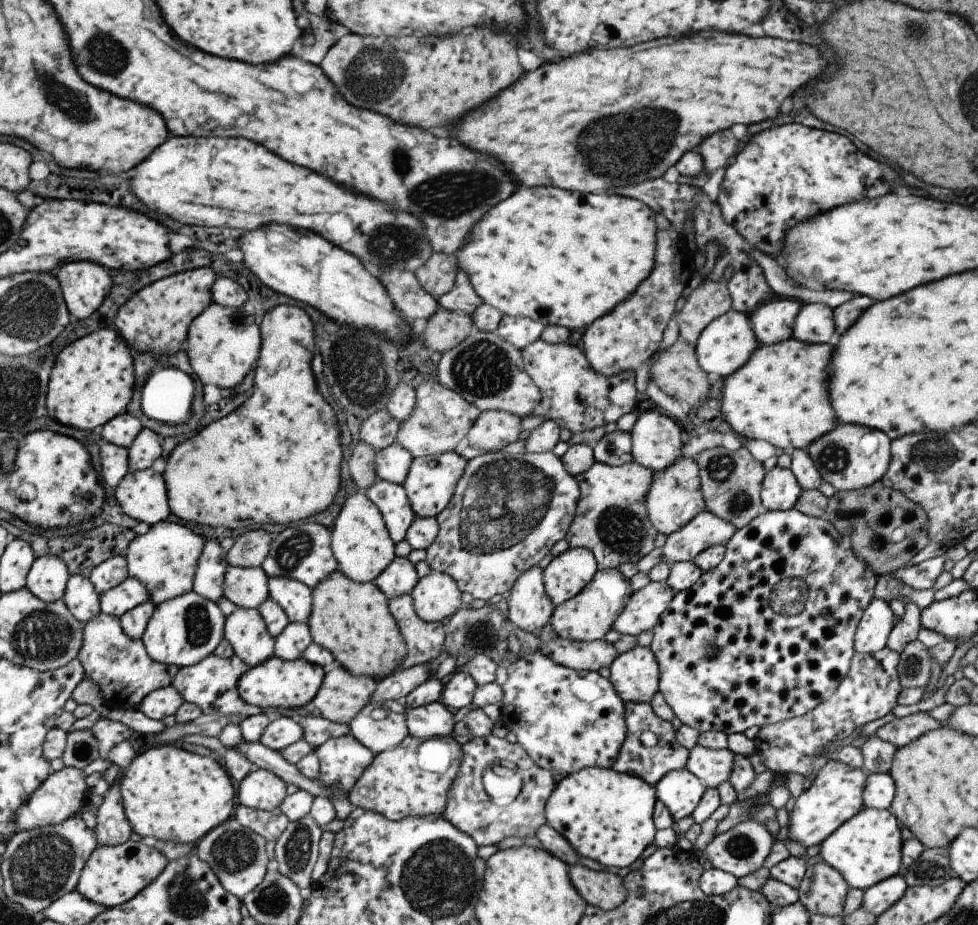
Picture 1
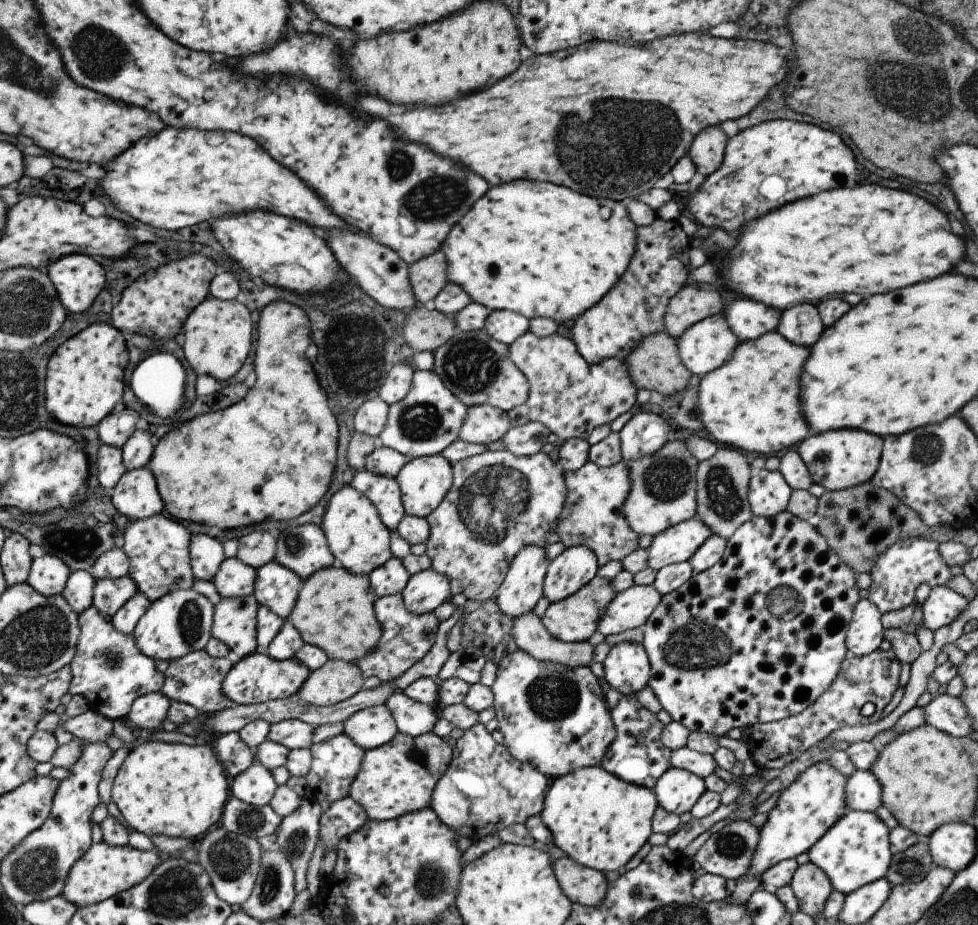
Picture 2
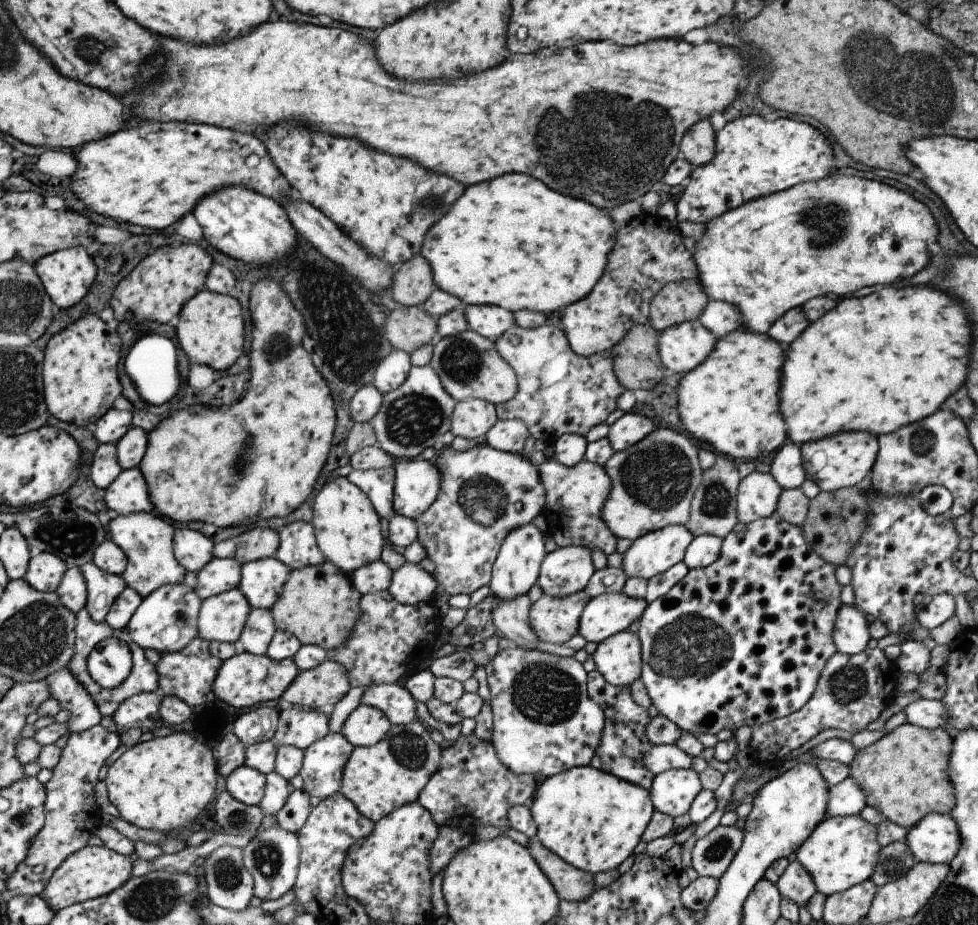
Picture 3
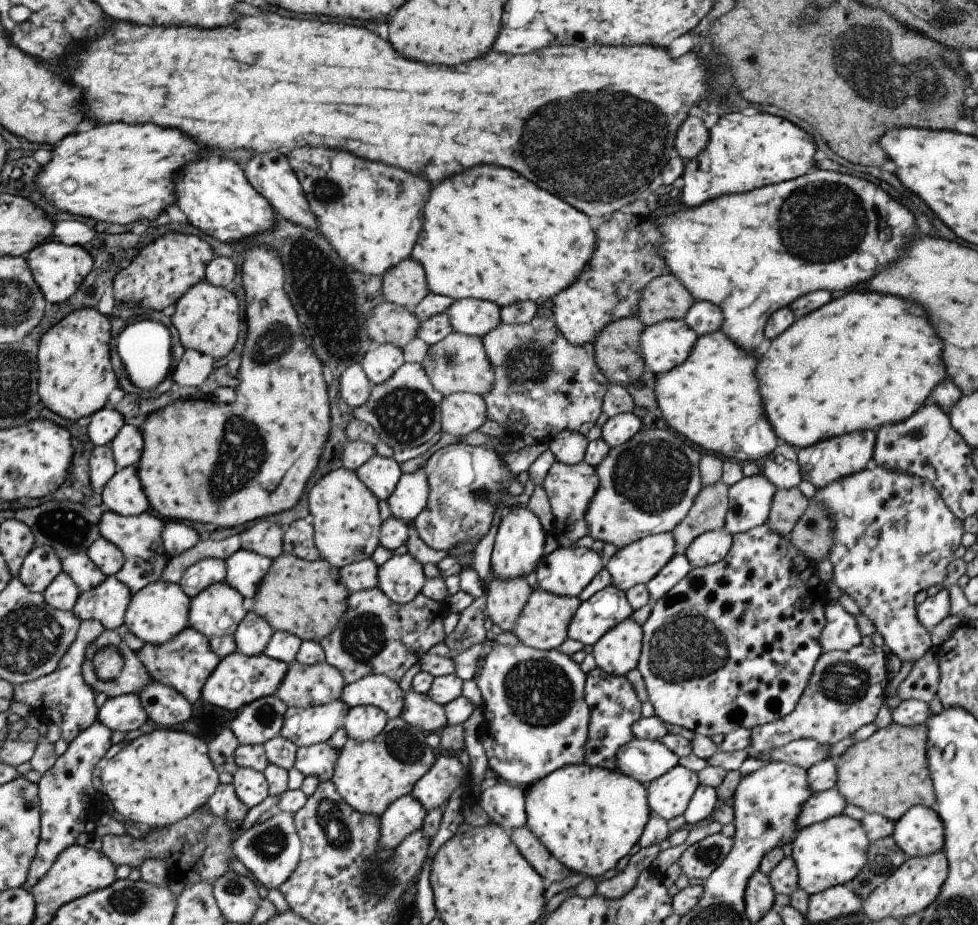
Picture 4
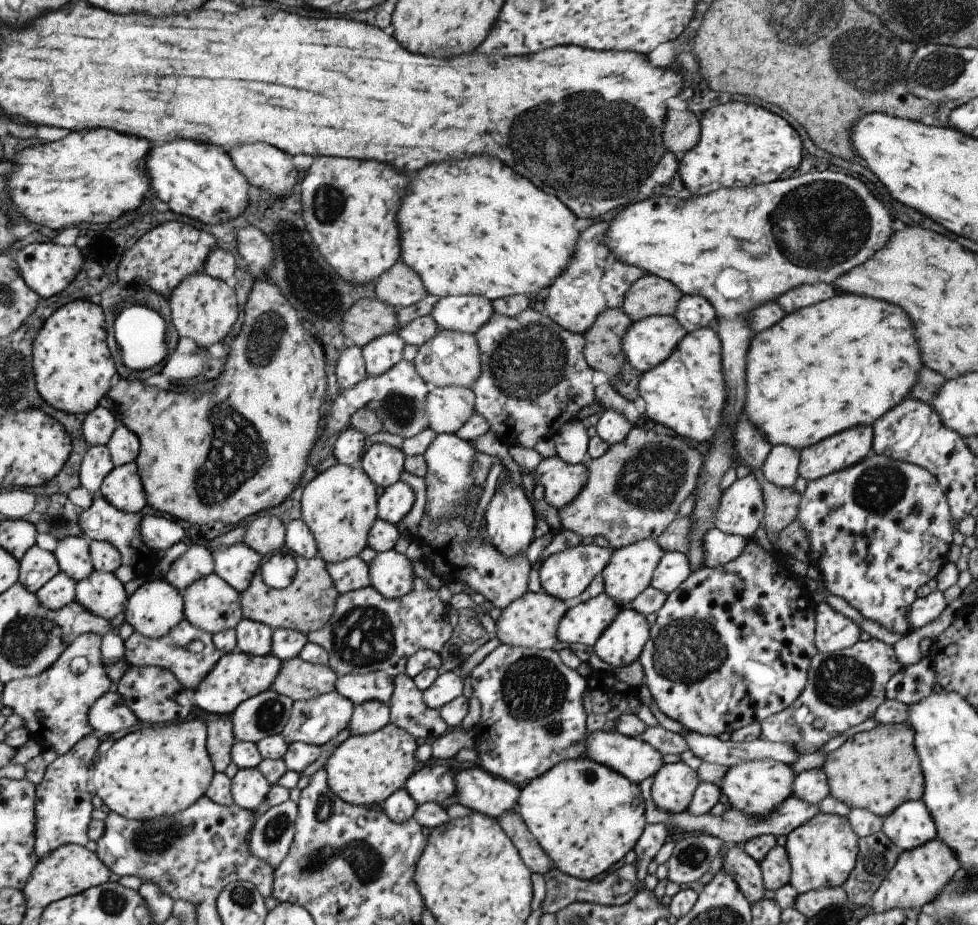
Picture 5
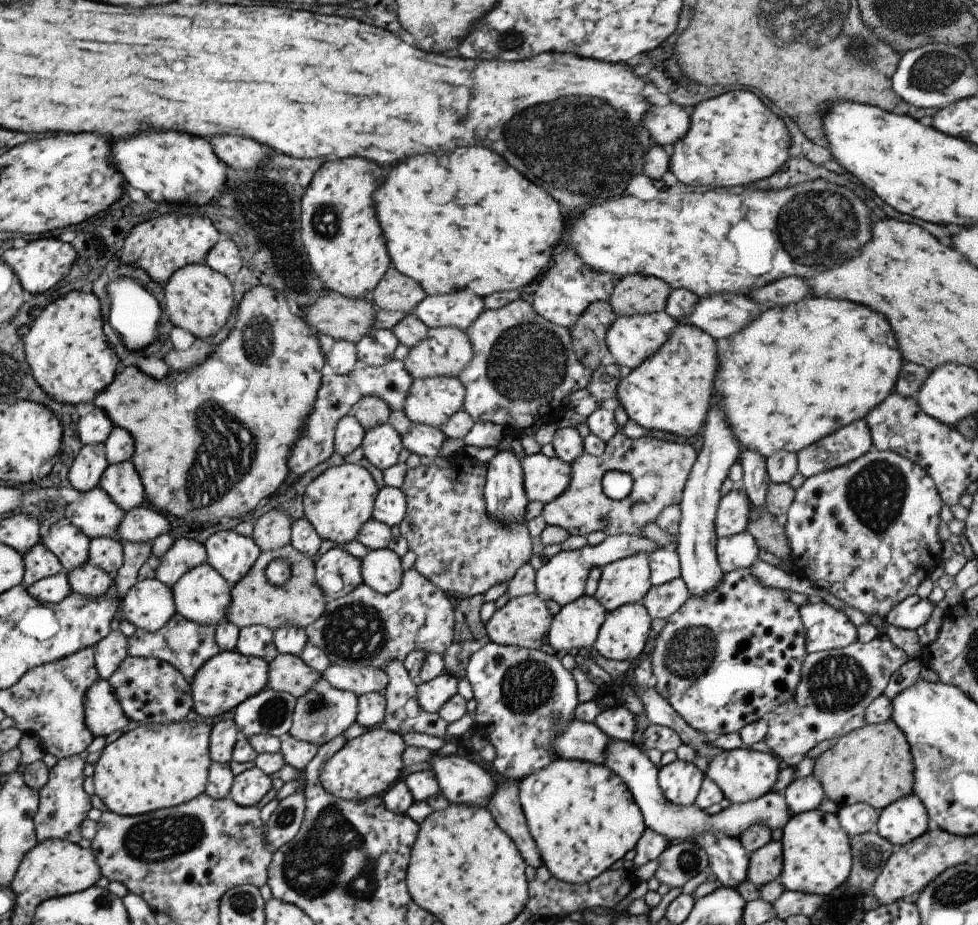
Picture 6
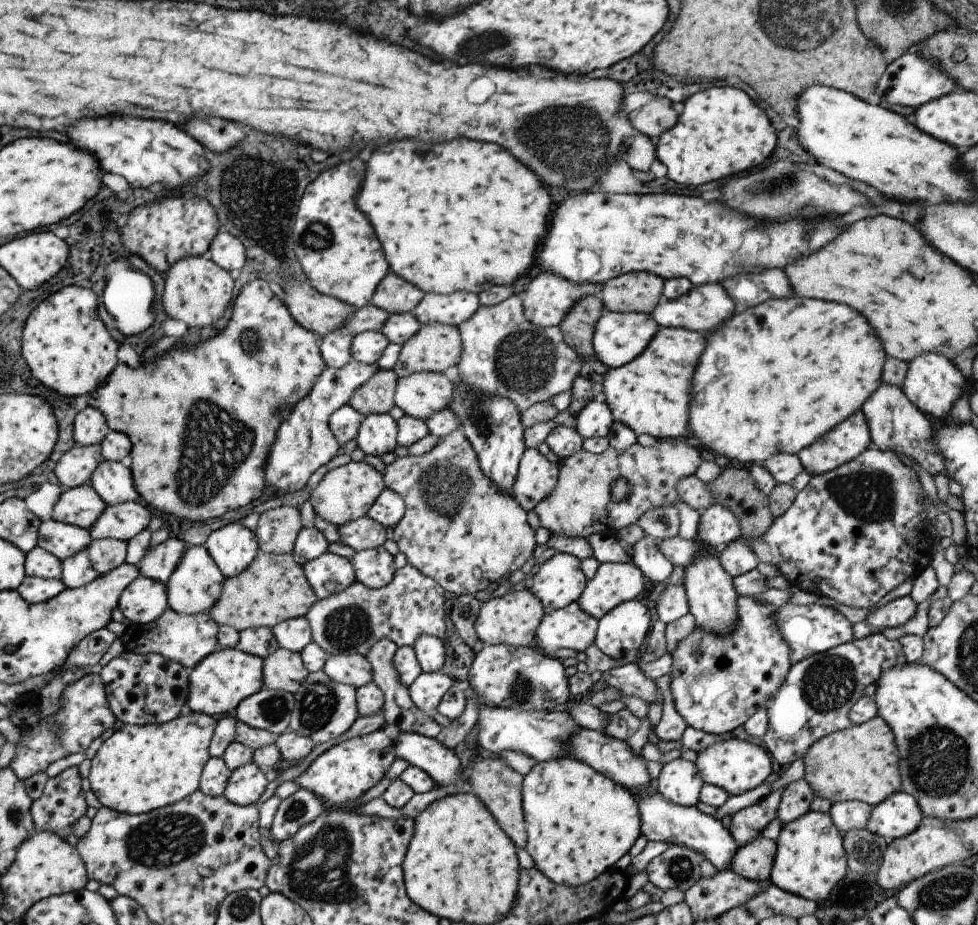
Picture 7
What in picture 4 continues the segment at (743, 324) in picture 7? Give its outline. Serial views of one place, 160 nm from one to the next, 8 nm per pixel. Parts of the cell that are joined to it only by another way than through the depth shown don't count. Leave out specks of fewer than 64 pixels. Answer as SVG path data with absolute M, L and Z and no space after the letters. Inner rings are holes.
M871 291L847 292L841 298L835 295L829 304L791 324L759 358L757 382L759 398L763 400L761 406L777 440L795 450L841 434L861 430L875 432L883 424L909 418L927 402L933 388L947 377L939 354L941 340L935 336L927 312L921 306Z

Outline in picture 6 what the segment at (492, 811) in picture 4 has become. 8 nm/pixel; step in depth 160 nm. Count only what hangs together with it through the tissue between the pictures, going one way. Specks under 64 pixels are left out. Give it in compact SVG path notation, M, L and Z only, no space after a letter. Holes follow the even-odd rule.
M436 752L432 754L430 760L430 769L435 775L440 793L445 796L449 804L487 806L488 800L496 791L496 782L481 764L468 761L465 757L458 755L437 755Z

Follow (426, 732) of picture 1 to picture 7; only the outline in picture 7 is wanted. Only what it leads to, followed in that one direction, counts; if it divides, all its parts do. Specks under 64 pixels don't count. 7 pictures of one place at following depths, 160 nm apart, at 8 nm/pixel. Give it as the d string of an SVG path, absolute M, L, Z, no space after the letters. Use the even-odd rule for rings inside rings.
M329 655L323 663L322 671L331 680L345 683L355 688L372 680L372 670L369 661L359 655Z

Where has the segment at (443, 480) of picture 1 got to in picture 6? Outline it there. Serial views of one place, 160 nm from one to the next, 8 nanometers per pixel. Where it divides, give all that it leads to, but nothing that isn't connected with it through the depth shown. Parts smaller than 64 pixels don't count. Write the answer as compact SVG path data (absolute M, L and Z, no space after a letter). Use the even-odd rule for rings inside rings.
M384 485L375 495L371 519L382 522L388 527L398 524L407 508L404 492L398 487Z

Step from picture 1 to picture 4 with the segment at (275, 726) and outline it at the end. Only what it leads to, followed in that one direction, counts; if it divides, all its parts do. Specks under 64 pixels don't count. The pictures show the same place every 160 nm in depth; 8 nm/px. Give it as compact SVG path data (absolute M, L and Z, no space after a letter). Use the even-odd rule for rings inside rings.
M340 700L318 706L289 707L287 708L279 736L289 740L296 749L301 746L310 746L329 740L337 728L341 728L348 712L348 707Z

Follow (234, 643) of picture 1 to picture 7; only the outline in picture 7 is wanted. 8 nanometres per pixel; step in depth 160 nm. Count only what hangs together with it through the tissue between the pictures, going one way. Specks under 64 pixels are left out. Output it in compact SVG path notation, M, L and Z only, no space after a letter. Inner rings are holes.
M203 546L187 547L165 584L168 607L176 613L197 615L209 612L219 598L225 578Z

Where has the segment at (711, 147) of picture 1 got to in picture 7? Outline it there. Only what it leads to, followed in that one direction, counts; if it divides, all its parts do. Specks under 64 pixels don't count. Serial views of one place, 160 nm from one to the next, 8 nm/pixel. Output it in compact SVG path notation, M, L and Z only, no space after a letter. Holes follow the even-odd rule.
M655 97L648 104L629 112L631 126L642 135L656 140L660 134L676 125L678 114L673 111L668 98Z

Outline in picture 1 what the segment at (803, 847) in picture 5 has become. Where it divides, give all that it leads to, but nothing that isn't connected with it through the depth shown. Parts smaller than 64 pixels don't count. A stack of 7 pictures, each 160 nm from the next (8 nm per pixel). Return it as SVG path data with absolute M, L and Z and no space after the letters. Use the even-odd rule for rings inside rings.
M862 807L857 814L835 828L819 844L821 863L833 868L849 888L867 890L900 872L901 836L897 820L887 809Z

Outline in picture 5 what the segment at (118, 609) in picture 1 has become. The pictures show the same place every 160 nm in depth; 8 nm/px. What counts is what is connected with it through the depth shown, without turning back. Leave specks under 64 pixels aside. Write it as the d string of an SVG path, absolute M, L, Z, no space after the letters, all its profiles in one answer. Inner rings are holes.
M67 537L57 542L55 552L60 571L70 579L80 581L95 571L91 564L87 544L81 537ZM85 633L79 635L73 639L71 646L59 656L57 662L43 675L15 679L4 686L4 706L10 707L13 712L23 718L24 726L29 729L33 740L41 746L42 750L53 748L57 755L65 754L83 736L93 731L88 721L89 707L108 691L110 684L110 680L102 671L101 639L100 634Z

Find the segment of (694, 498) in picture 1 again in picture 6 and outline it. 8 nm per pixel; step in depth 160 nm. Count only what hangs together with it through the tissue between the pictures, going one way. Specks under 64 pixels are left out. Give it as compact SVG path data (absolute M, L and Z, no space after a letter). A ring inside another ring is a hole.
M619 431L605 443L601 456L581 453L570 464L568 487L556 498L543 505L540 512L546 525L559 526L569 535L584 535L601 530L606 535L641 536L643 527L653 523L663 508L679 504L684 482L697 454L689 444L679 444L640 436L630 439ZM607 471L628 474L632 487L625 498L610 499L603 491L601 478Z

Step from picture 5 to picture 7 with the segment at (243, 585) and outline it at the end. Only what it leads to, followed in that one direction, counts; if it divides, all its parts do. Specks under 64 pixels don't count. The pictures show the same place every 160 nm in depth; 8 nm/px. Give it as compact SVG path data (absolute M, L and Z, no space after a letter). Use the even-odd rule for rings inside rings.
M240 521L228 523L222 528L210 532L202 546L205 547L225 579L237 576L244 568L249 566L249 563L259 552L254 532L247 530Z

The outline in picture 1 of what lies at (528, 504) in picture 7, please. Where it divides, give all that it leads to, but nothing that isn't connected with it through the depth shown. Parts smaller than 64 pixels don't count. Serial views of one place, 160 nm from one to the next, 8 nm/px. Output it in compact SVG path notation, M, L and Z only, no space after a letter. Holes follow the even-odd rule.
M594 461L585 472L574 478L579 488L579 498L571 525L564 537L569 549L578 547L589 550L595 558L597 570L617 569L621 564L635 565L637 560L654 549L653 540L658 533L645 514L645 494L651 486L653 471L633 461L617 467Z

